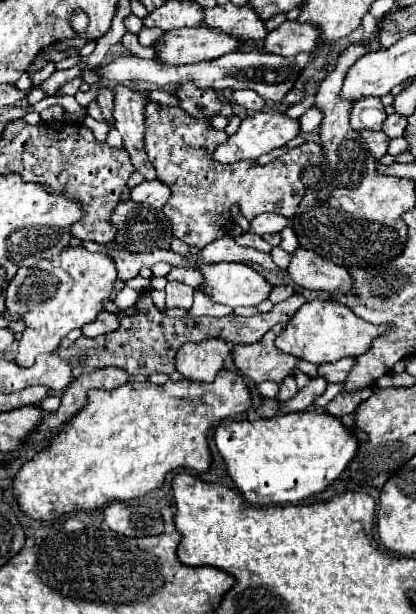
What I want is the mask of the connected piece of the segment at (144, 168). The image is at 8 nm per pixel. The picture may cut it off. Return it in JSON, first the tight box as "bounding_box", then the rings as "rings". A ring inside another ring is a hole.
{"bounding_box":[113,83,155,179],"rings":[[[117,83],[113,87],[115,99],[113,99],[113,119],[115,127],[123,137],[123,147],[127,149],[133,167],[145,177],[155,179],[155,167],[149,163],[147,153],[143,149],[143,133],[145,133],[145,105],[143,99],[145,91],[131,91],[123,83]]]}

